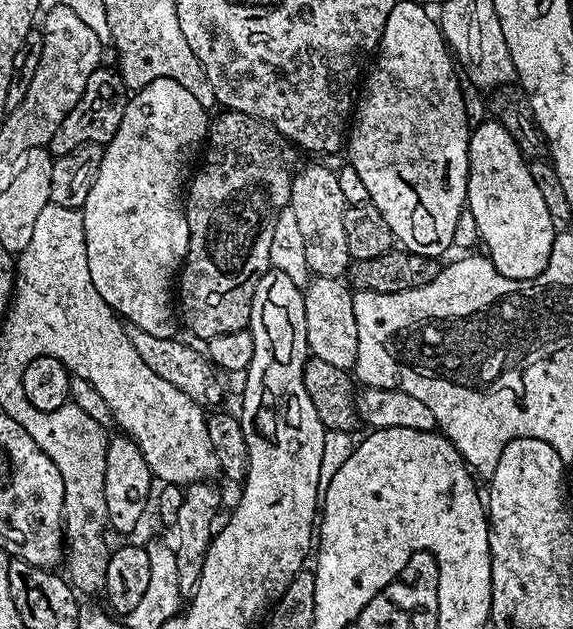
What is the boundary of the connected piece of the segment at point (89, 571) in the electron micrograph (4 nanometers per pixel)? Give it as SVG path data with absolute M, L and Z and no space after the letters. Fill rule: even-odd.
M27 403L27 409L31 413L31 419L27 423L31 425L23 427L23 431L27 431L27 435L31 435L31 439L35 439L35 443L39 443L41 450L52 459L53 466L65 485L63 540L67 546L67 565L69 561L68 580L78 594L97 592L100 594L105 587L111 554L111 546L105 542L109 520L105 502L106 430L72 403L69 403L69 419L67 419L67 404L46 413L31 407L31 403ZM67 425L69 425L69 439L57 439L57 433L67 433Z

